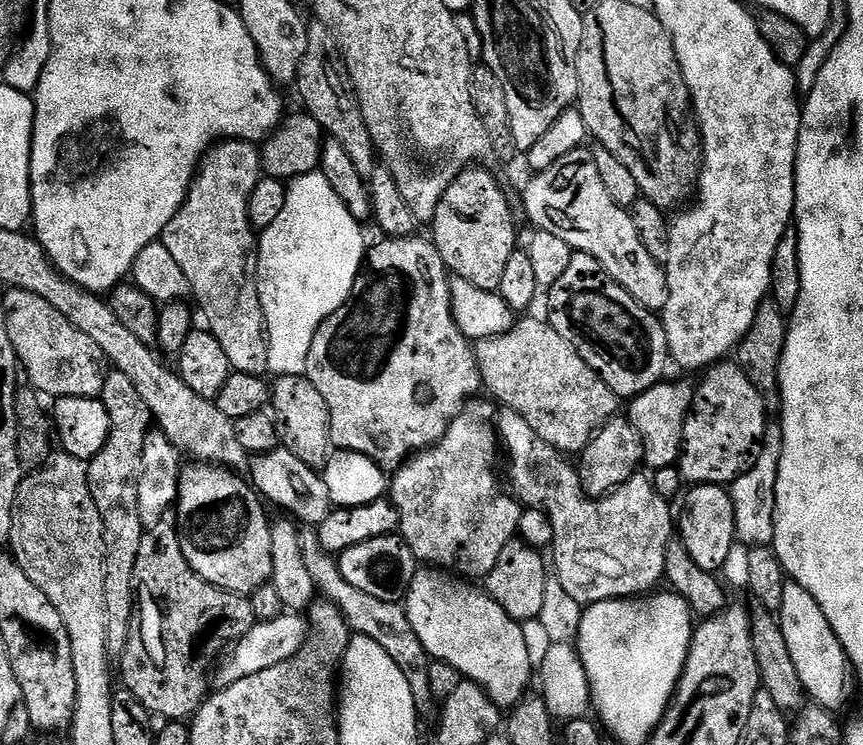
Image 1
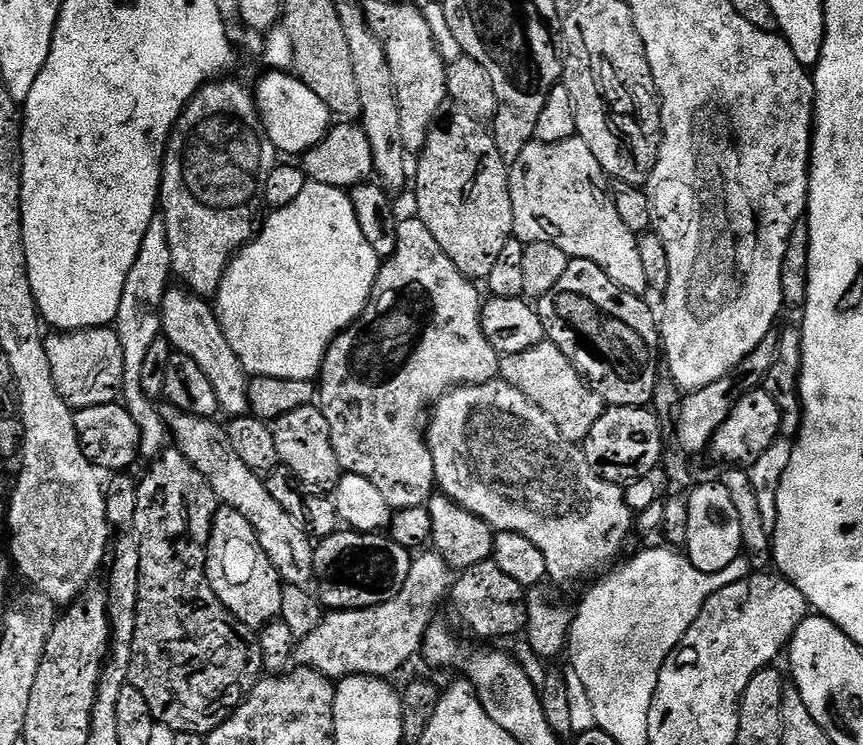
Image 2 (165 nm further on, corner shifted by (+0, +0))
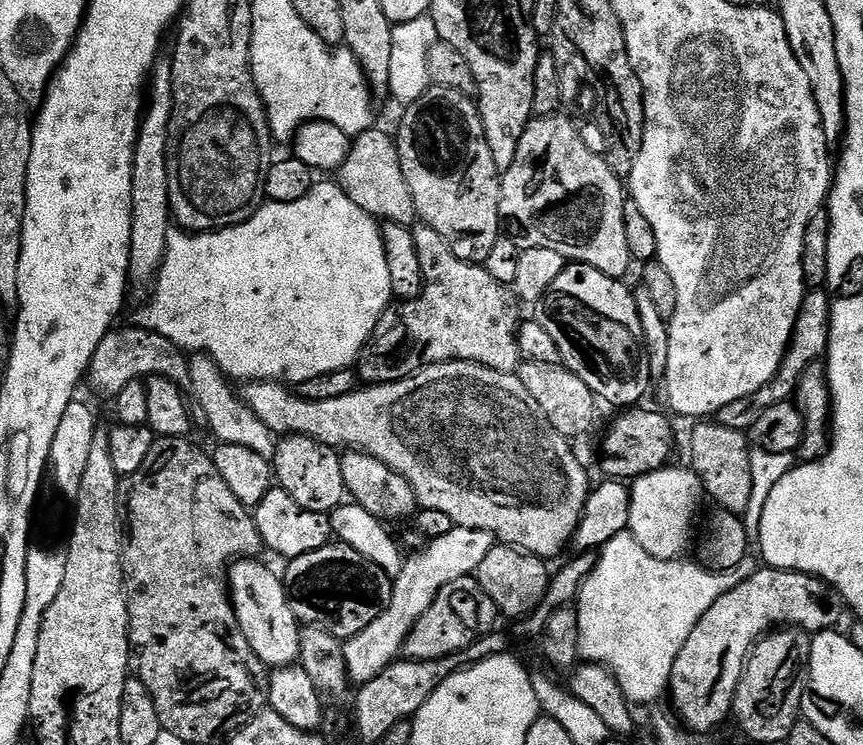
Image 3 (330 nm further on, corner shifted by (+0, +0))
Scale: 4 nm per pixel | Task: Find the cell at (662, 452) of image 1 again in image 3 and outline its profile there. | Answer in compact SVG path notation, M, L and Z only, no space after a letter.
M824 288L805 291L804 301L792 331L792 341L788 343L788 349L782 358L782 366L778 366L778 374L774 374L774 378L770 378L766 386L754 390L754 394L738 398L738 402L730 402L730 406L722 406L722 410L718 413L718 423L730 426L730 430L747 433L754 426L754 422L758 422L758 418L762 418L766 410L770 410L770 406L789 403L796 395L802 374L806 374L810 365L817 363L827 353L831 329L830 300L827 291Z

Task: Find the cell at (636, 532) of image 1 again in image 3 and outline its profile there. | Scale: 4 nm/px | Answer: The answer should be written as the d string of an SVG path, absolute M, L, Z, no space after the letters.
M447 360L444 364L429 364L415 372L413 376L402 378L398 382L389 384L374 384L361 387L359 390L346 394L342 398L329 398L327 402L310 402L302 398L299 391L293 390L289 385L274 380L253 380L245 383L242 388L244 401L270 426L270 430L285 436L309 436L326 446L340 450L355 450L366 452L370 456L376 456L383 464L390 466L398 474L405 476L416 491L416 499L421 509L429 508L447 514L452 519L453 525L458 528L470 530L486 530L496 537L501 544L510 544L513 548L521 548L541 558L556 556L564 547L573 543L576 528L580 524L580 515L584 513L584 503L588 501L590 484L588 486L588 472L584 464L572 453L569 437L558 434L542 414L542 406L538 406L537 400L522 386L519 375L511 372L499 372L493 368L487 368L481 364L471 364L469 360Z

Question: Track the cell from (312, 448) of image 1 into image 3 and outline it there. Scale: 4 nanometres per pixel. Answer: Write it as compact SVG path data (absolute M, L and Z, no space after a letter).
M285 436L277 443L274 457L274 476L279 487L285 488L290 496L306 510L331 514L345 503L348 487L342 478L341 453L309 436Z

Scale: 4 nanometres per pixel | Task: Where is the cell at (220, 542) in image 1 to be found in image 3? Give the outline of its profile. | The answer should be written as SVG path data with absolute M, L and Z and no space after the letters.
M256 558L237 559L228 570L228 586L238 626L242 626L242 634L246 634L253 657L259 663L261 660L269 664L268 668L273 670L299 661L302 625L294 610L290 610L283 579L260 562Z

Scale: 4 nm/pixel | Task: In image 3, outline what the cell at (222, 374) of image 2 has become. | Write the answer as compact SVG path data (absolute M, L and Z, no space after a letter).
M196 354L189 359L188 369L190 370L188 379L190 392L192 388L201 410L204 411L205 418L208 419L209 426L212 427L213 434L217 436L215 439L221 444L246 446L246 450L254 450L254 454L275 457L277 433L272 432L270 426L266 426L266 422L262 422L262 418L254 414L254 410L250 410L250 406L237 389L236 392L232 389L233 381L225 376L218 362L210 355Z

